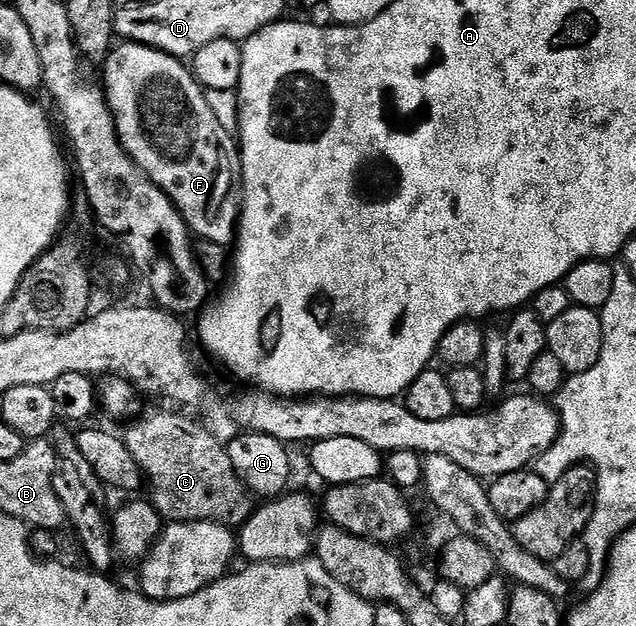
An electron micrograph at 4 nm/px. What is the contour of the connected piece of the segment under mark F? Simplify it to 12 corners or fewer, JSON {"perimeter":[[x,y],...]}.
{"perimeter":[[113,46],[102,92],[124,154],[197,240],[242,202],[204,91],[173,55]]}

